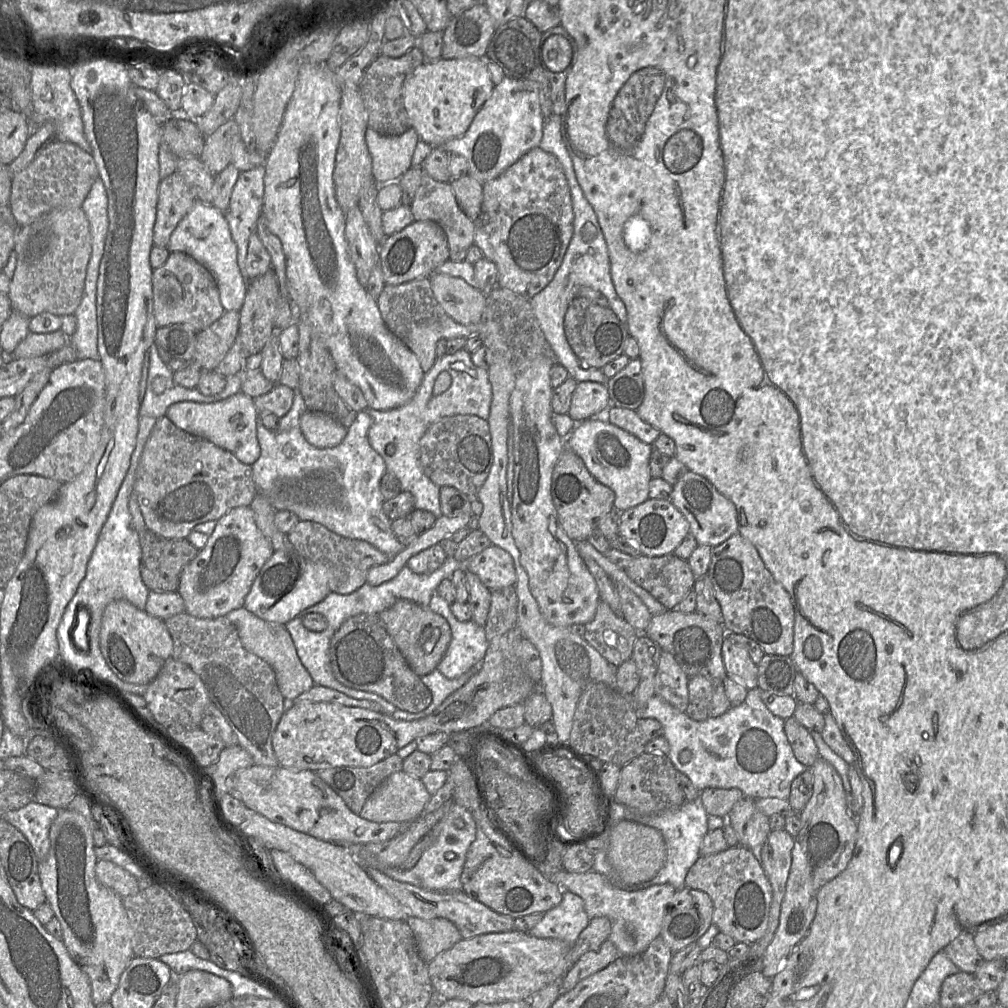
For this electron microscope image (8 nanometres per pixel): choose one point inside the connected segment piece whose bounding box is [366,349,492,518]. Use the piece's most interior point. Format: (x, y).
(394, 434)

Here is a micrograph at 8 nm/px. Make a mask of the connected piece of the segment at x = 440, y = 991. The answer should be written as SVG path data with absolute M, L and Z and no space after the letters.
M517 930L486 933L461 939L437 955L428 963L428 974L433 990L443 1000L462 999L473 1005L530 1001L533 994L564 977L570 947L558 939L537 938Z

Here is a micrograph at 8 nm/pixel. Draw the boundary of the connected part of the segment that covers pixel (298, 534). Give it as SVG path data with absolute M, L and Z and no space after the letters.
M300 520L286 537L298 555L325 570L330 592L342 595L350 594L365 584L371 567L388 563L393 558L366 541L342 537L312 521Z

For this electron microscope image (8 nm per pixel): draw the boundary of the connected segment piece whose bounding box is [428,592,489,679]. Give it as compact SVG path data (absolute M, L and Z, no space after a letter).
M435 592L428 607L441 615L451 629L451 641L437 670L446 678L457 678L483 661L489 646L483 626L474 621L460 622L453 615L448 604Z

